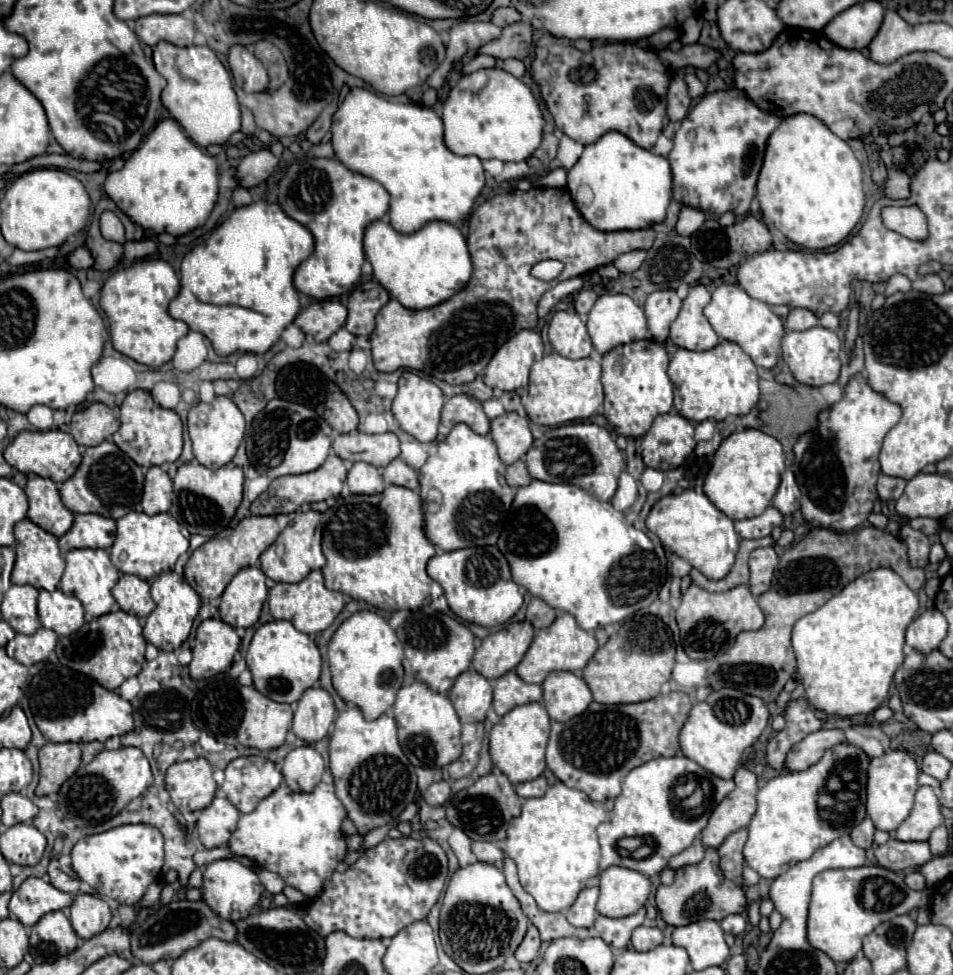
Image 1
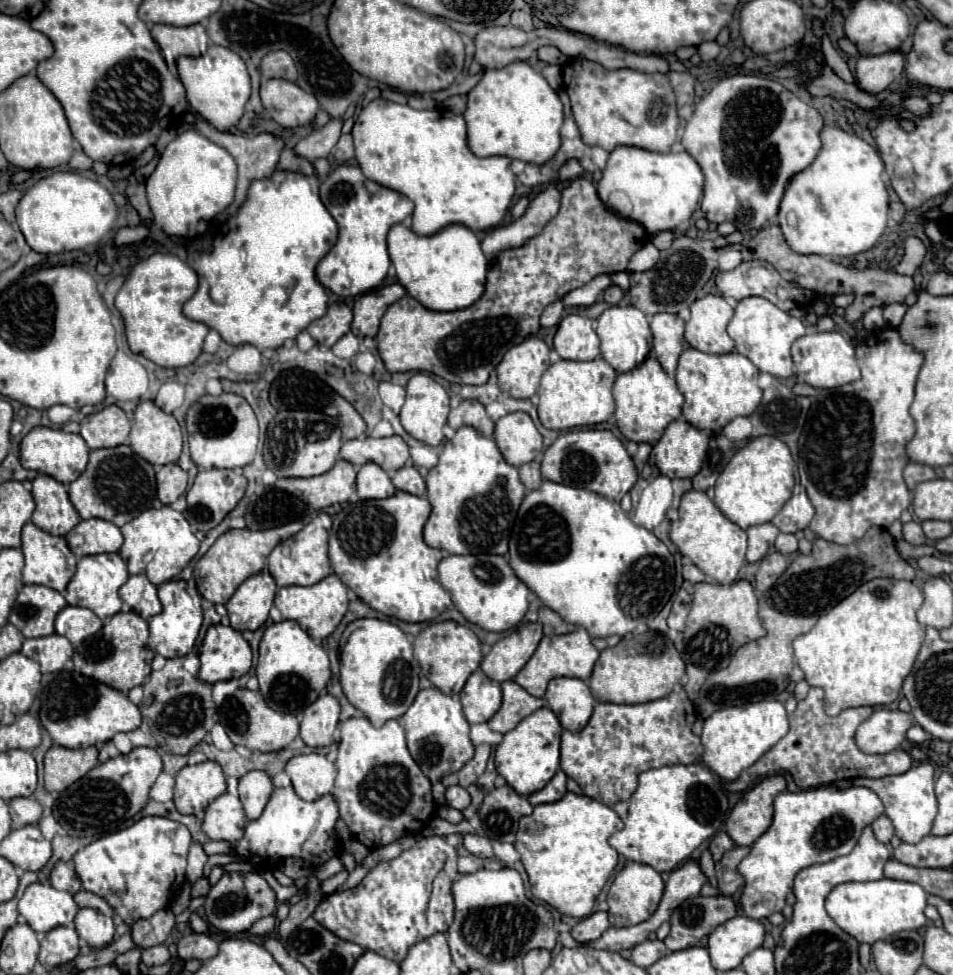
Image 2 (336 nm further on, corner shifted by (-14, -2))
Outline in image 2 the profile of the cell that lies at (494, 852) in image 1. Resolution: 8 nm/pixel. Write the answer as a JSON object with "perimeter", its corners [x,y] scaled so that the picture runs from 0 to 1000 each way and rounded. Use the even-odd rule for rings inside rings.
{"perimeter":[[[488,856],[488,871],[501,879],[517,879],[517,869],[511,858],[505,856]]]}

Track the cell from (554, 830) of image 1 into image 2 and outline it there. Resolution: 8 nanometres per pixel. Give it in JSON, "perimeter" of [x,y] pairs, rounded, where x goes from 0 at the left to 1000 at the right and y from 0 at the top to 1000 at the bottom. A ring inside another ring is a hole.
{"perimeter":[[[595,811],[587,822],[582,824],[572,824],[563,826],[557,836],[549,838],[545,842],[545,852],[542,852],[542,863],[540,871],[547,877],[547,885],[555,897],[557,906],[557,916],[582,930],[591,938],[599,941],[616,941],[622,936],[622,928],[626,918],[631,916],[635,904],[643,895],[647,887],[647,873],[637,865],[637,861],[656,848],[656,843],[650,840],[643,828],[637,828],[616,815],[603,815]]]}

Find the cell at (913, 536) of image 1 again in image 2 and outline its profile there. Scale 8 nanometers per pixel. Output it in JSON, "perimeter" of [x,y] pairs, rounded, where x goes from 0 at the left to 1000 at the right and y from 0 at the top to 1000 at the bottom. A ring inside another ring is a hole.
{"perimeter":[[[956,534],[956,536],[948,538],[948,551],[950,551],[952,557],[956,557],[960,561],[971,559],[971,555],[973,555],[973,551],[971,551],[971,547],[969,547],[969,543],[962,534]]]}

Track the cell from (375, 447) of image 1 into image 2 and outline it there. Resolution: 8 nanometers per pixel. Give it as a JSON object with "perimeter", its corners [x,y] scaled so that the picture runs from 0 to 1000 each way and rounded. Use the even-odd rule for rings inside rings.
{"perimeter":[[[417,446],[402,450],[377,448],[360,454],[358,469],[370,477],[381,477],[391,473],[404,483],[412,483],[429,473],[429,458]]]}

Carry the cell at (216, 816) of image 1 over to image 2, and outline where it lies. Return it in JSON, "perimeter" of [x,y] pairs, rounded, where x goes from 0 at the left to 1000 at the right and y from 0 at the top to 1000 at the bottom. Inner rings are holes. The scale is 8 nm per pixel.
{"perimeter":[[[234,813],[226,822],[221,822],[219,828],[215,830],[213,852],[224,863],[247,865],[255,858],[257,844],[259,844],[259,838],[251,817],[242,813]]]}

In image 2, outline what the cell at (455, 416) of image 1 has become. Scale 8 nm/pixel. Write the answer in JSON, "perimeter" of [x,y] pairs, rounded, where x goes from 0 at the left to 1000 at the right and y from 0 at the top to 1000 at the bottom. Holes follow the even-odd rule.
{"perimeter":[[[484,411],[482,417],[473,419],[471,438],[482,440],[486,436],[498,438],[509,448],[517,448],[519,442],[519,434],[515,432],[515,428],[511,426],[509,417],[503,411]]]}

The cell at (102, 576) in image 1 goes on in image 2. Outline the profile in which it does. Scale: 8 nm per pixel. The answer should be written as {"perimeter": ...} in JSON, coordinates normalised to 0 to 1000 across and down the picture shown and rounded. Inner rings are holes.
{"perimeter":[[[106,567],[106,569],[91,569],[81,575],[81,586],[77,594],[72,596],[68,604],[68,614],[72,621],[81,623],[91,623],[95,625],[104,635],[116,633],[127,627],[127,612],[125,612],[125,602],[135,594],[135,586],[131,575],[123,567]]]}

